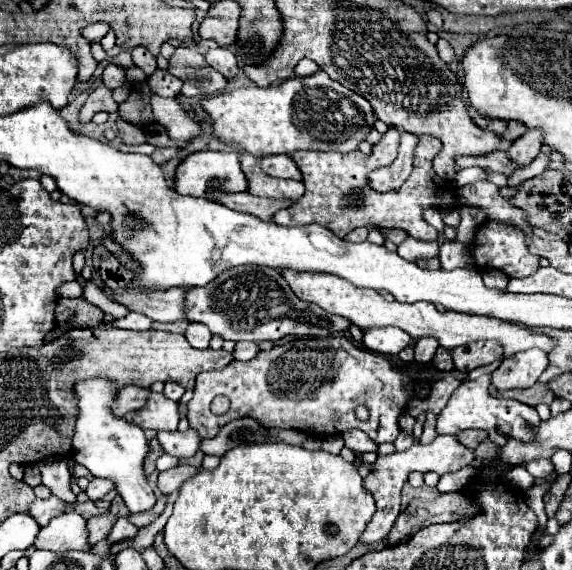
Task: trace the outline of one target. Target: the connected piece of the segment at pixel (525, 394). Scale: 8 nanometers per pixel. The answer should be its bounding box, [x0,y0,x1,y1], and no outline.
[498,383,556,407]

